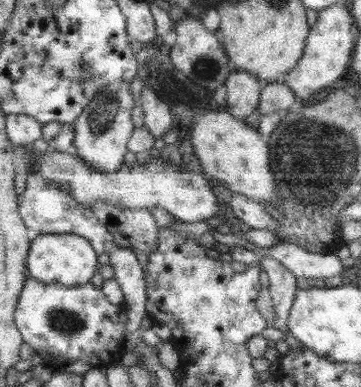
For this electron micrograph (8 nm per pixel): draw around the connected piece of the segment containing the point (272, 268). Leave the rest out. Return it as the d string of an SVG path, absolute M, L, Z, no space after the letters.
M262 257L261 266L268 275L268 289L275 303L275 311L277 311L277 318L271 324L273 327L287 332L290 336L288 326L290 310L295 302L297 292L300 290L297 286L297 275L275 258Z

